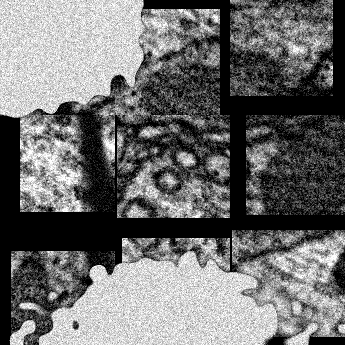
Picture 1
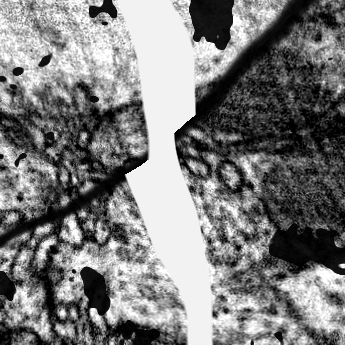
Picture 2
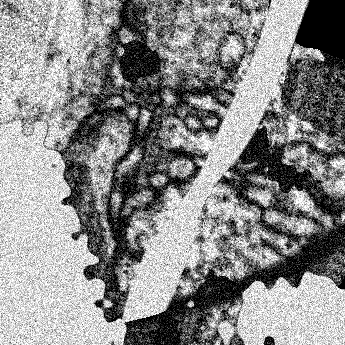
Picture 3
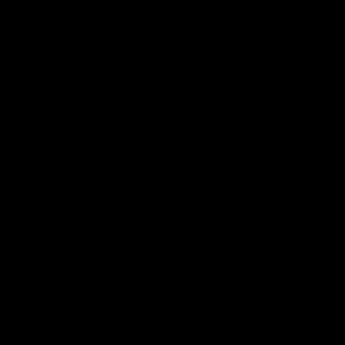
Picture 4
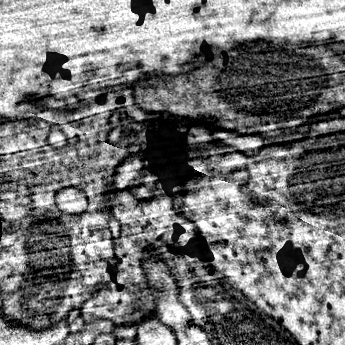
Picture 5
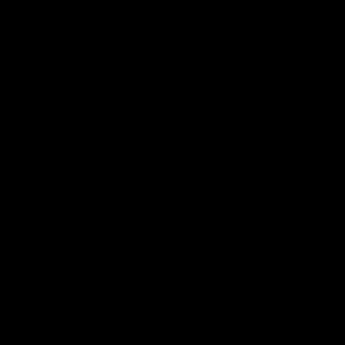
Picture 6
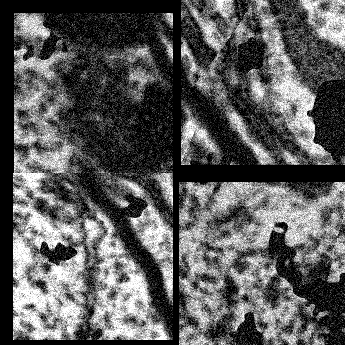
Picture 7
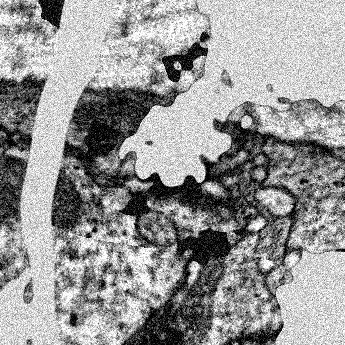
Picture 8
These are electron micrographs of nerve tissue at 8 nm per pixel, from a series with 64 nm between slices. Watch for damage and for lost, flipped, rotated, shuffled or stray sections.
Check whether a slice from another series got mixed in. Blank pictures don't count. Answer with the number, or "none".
7

